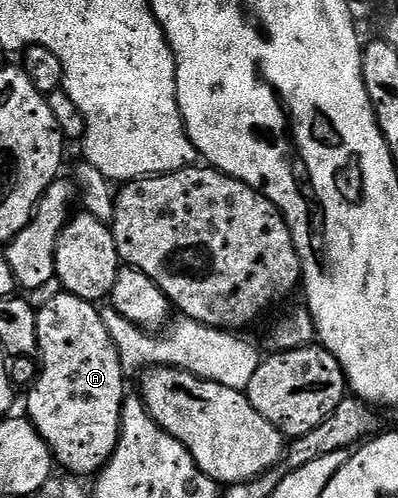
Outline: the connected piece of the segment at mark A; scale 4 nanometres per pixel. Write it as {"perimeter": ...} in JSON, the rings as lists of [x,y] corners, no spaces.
{"perimeter":[[[58,290],[43,308],[37,309],[37,314],[40,371],[29,389],[25,415],[44,438],[50,455],[70,471],[67,473],[78,478],[93,477],[116,450],[122,404],[128,395],[127,373],[97,303]]]}

